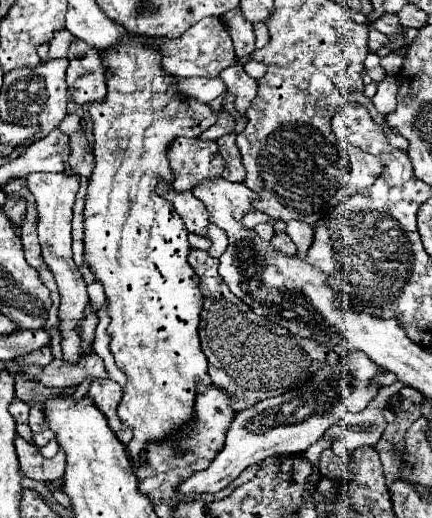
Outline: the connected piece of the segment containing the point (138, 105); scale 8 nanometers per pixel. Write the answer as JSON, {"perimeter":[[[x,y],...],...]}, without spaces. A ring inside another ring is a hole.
{"perimeter":[[[122,43],[120,47],[114,47],[110,51],[104,51],[104,65],[108,69],[108,95],[102,103],[92,103],[88,105],[88,113],[92,117],[92,133],[94,133],[94,171],[92,171],[92,177],[90,177],[90,183],[88,183],[88,193],[86,193],[86,205],[84,205],[84,257],[86,261],[90,261],[92,269],[94,269],[94,275],[96,279],[102,281],[104,289],[106,289],[106,297],[108,297],[108,313],[110,313],[110,327],[108,327],[108,333],[112,337],[110,341],[110,351],[116,359],[116,365],[124,371],[124,375],[128,377],[128,385],[124,389],[124,397],[118,405],[118,415],[120,419],[132,429],[134,437],[132,441],[128,443],[128,453],[130,453],[130,459],[134,463],[138,463],[144,447],[148,443],[158,443],[158,441],[164,441],[172,435],[176,435],[176,431],[184,429],[192,419],[194,419],[194,401],[196,401],[196,387],[198,383],[202,385],[210,385],[210,375],[208,375],[208,359],[200,347],[200,339],[198,339],[198,321],[200,321],[200,311],[202,311],[202,293],[198,289],[198,277],[196,273],[192,271],[190,263],[188,263],[188,251],[190,251],[190,245],[188,245],[188,231],[182,223],[182,219],[176,215],[172,203],[164,197],[160,197],[156,193],[156,183],[158,179],[162,177],[164,181],[172,183],[172,173],[170,173],[170,167],[168,167],[168,161],[166,161],[166,147],[172,139],[176,139],[178,135],[182,137],[198,137],[206,127],[210,127],[214,121],[216,121],[216,115],[214,111],[206,105],[206,103],[200,103],[196,99],[182,99],[176,89],[174,89],[174,77],[166,75],[162,69],[160,69],[160,55],[158,51],[152,51],[148,49],[146,45],[142,43]]]}

